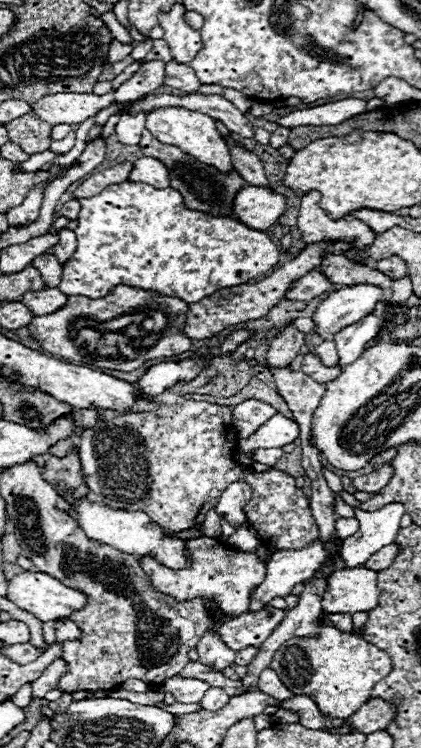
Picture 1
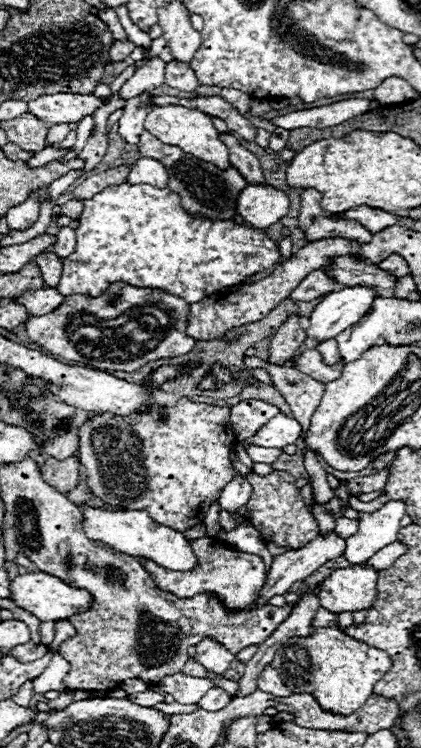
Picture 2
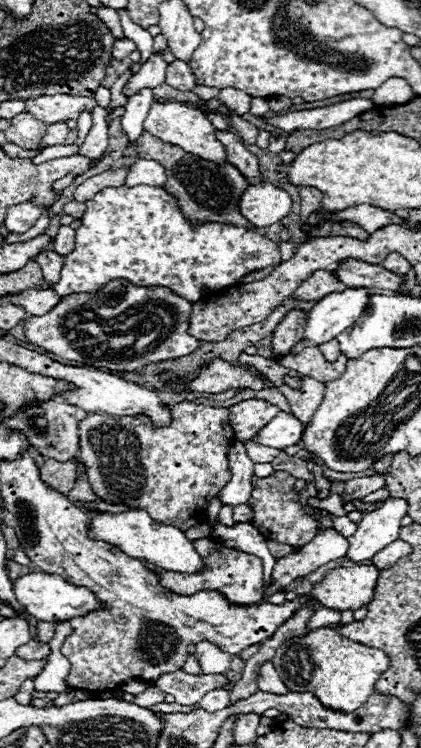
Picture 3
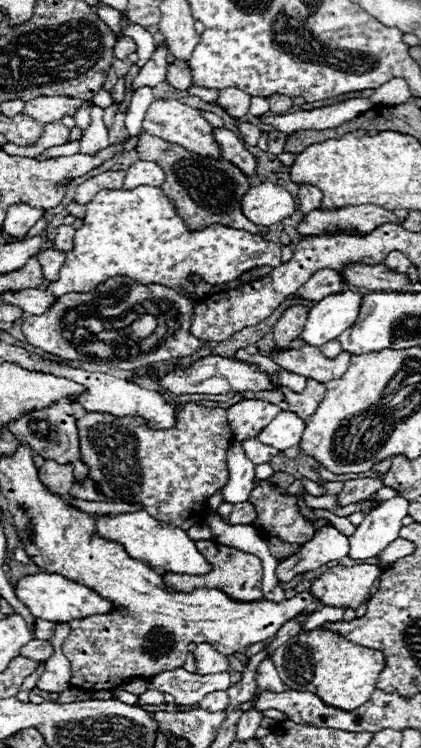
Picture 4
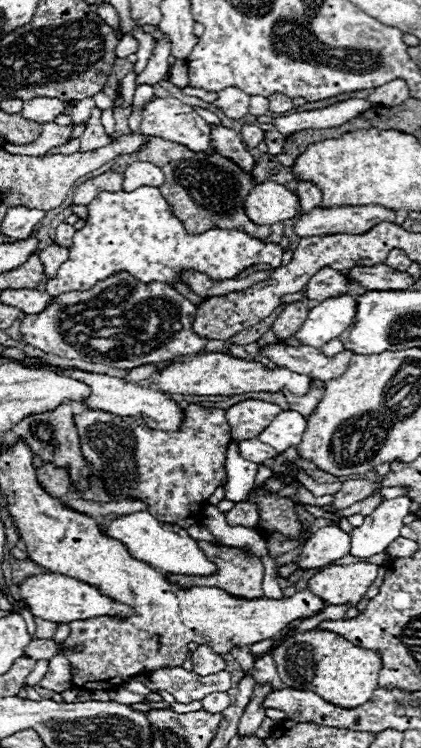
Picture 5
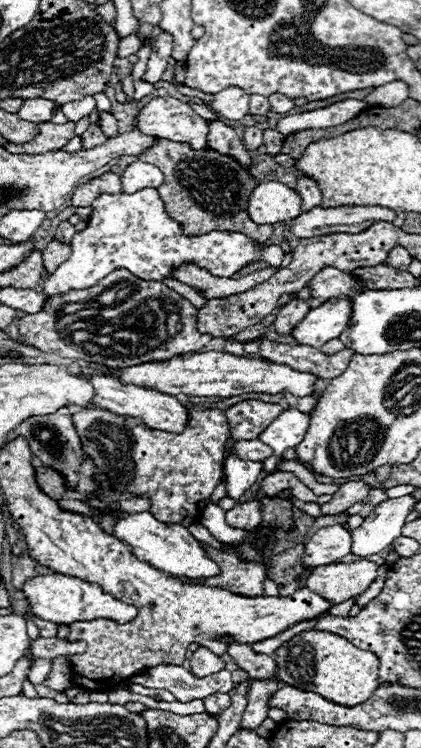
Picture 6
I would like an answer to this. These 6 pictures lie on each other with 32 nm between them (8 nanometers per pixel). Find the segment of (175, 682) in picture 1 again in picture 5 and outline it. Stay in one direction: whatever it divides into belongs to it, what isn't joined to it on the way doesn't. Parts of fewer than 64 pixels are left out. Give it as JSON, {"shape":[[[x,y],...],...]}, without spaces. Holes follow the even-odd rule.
{"shape":[[[182,666],[176,668],[160,668],[152,674],[140,674],[136,680],[144,682],[150,690],[166,690],[176,702],[190,704],[192,700],[202,700],[212,692],[228,692],[232,688],[230,672],[216,672],[208,676],[196,676],[194,672],[186,672]]]}

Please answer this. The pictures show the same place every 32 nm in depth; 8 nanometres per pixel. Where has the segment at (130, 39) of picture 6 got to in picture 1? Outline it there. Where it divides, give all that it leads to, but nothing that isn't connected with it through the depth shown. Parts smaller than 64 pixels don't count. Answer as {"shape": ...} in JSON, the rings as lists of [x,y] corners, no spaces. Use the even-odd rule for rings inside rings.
{"shape":[[[112,40],[112,44],[110,44],[110,50],[108,50],[106,64],[120,62],[120,60],[122,60],[122,58],[126,58],[130,52],[132,52],[132,46],[128,46],[128,44],[122,44],[122,42],[118,42],[118,40]]]}

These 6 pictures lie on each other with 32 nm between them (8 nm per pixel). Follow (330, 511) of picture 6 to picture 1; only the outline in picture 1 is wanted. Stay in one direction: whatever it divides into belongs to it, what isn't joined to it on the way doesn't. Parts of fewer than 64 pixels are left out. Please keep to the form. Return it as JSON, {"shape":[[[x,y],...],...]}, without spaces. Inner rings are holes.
{"shape":[[[384,464],[384,466],[380,466],[378,470],[374,470],[372,474],[358,476],[358,478],[354,478],[352,482],[354,482],[354,486],[356,486],[358,490],[362,490],[362,492],[378,492],[380,488],[384,488],[384,486],[390,482],[392,472],[394,472],[392,464]]]}

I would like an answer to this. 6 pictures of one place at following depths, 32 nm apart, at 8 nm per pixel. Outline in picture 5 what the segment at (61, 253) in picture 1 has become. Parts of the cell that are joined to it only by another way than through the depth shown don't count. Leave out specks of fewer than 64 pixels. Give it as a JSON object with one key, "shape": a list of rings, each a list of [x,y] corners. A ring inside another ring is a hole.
{"shape":[[[62,222],[58,228],[56,228],[56,236],[54,236],[54,242],[62,248],[72,248],[72,236],[74,236],[74,226]]]}

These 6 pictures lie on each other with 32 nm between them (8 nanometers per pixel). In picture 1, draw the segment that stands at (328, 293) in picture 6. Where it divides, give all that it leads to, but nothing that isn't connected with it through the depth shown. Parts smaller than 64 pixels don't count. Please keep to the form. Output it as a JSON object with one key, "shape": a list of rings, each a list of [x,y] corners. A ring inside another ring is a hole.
{"shape":[[[312,270],[312,272],[304,274],[304,276],[286,292],[286,298],[288,298],[288,300],[312,300],[312,298],[320,296],[322,292],[326,292],[330,286],[332,286],[332,282],[328,282],[328,278],[326,278],[322,272]]]}

